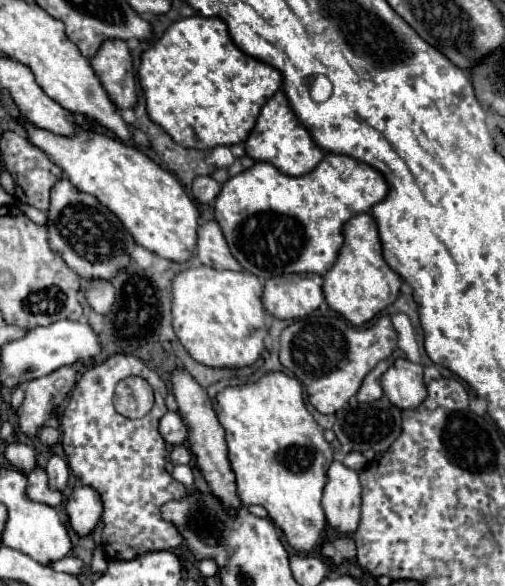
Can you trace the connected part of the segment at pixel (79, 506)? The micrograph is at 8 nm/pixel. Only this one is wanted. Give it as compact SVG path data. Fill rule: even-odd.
M76 486L66 502L70 526L78 536L90 536L102 518L100 494L90 486Z

